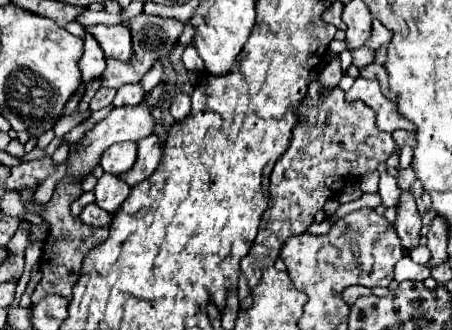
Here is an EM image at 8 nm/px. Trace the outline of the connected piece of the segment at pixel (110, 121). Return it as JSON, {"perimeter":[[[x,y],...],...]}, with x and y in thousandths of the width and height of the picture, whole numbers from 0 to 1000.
{"perimeter":[[[354,248],[354,255],[327,285],[327,297],[323,297],[319,309],[310,309],[305,321],[252,327],[226,370],[217,370],[217,376],[190,406],[190,418],[181,424],[173,461],[168,461],[168,467],[155,467],[155,479],[150,479],[150,521],[155,521],[159,533],[190,533],[190,527],[204,521],[204,509],[208,509],[208,497],[221,485],[226,461],[230,461],[235,448],[243,448],[248,436],[270,430],[270,424],[296,424],[296,430],[305,430],[310,418],[332,412],[332,406],[341,400],[341,382],[345,382],[341,352],[336,352],[336,333],[350,321],[350,309],[358,303],[358,291],[363,291],[367,279],[372,279],[372,255],[367,255],[367,248]]]}

